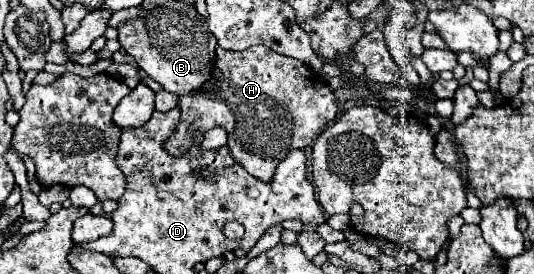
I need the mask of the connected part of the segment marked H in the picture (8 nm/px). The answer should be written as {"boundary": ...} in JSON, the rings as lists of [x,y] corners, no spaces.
{"boundary":[[[264,45],[250,47],[242,53],[236,51],[226,51],[222,47],[216,47],[216,63],[212,69],[212,79],[204,83],[204,91],[196,91],[196,95],[182,95],[178,99],[178,109],[180,109],[180,123],[172,139],[164,143],[164,149],[172,157],[184,157],[188,155],[192,147],[192,135],[190,131],[200,131],[206,133],[214,127],[224,127],[228,133],[228,149],[230,155],[246,167],[246,171],[262,181],[272,179],[280,159],[288,157],[288,151],[292,149],[306,149],[322,131],[328,123],[336,119],[338,107],[334,101],[334,95],[326,81],[316,75],[312,69],[308,69],[304,63],[280,55]]]}

